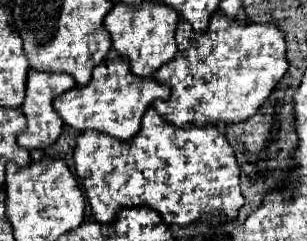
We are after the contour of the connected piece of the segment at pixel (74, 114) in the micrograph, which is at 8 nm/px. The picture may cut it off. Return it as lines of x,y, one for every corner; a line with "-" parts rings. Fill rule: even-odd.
116,56
98,64
88,84
74,86
72,90
60,94
54,100
54,110
68,126
72,126
78,132
98,130
118,140
128,140
140,130
140,120
144,112
150,108
152,100
156,98
168,100
168,94
170,94
170,86
158,84
154,82
154,78
140,78
132,74
128,60

